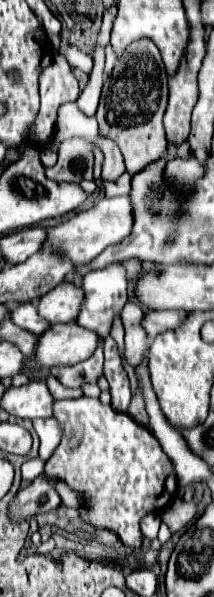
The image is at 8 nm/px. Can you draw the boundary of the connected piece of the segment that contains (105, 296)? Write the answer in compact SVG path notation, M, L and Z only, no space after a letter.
M120 263L88 271L82 281L84 301L76 323L84 329L106 337L116 313L122 311L128 297L126 269Z

